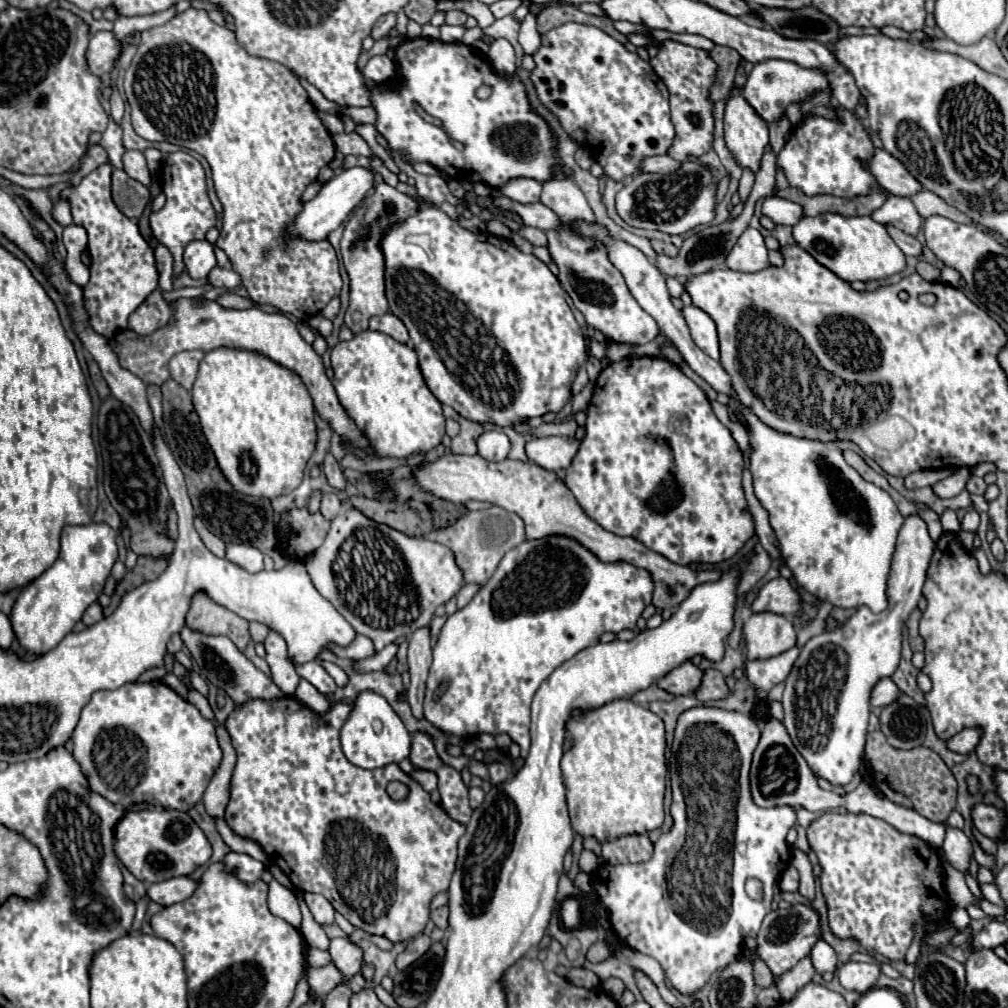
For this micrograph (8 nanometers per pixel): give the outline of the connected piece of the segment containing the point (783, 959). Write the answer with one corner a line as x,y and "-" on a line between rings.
791,905
789,909
777,909
765,915
761,931
757,935
757,953
759,957
769,965
775,979
779,979
783,973
787,973
797,961
807,957
813,949
813,945
821,939
821,925
819,925
819,913
811,905

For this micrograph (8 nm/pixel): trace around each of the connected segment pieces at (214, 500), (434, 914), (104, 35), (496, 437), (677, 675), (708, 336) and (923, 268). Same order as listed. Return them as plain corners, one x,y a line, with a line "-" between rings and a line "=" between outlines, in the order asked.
169,379
161,385
161,393
163,393
163,417
165,417
167,443
169,443
169,449
173,451
173,457
177,459
177,465
185,475
195,515
205,523
205,527
213,535
217,535
225,543
243,543
243,545
257,547
261,553
267,553
273,557
277,569
287,565
289,557
285,557
281,547
277,547
277,527
273,519
271,501
247,495
247,503
245,503
245,495
235,491
233,485
225,479
201,431
199,417
191,403
191,393
187,389
183,389
179,383
=
443,905
443,907
435,909
435,911
431,911
431,921
439,929
447,929
447,915
449,915
449,909
447,909
447,905
=
107,31
95,33
93,39
89,39
89,51
85,53
89,71
93,71
93,75
109,73
113,69
113,63
119,51
121,51
121,45
113,37
113,33
107,33
=
485,431
477,439
477,449
479,449
479,455
483,459
501,461
501,459
507,457
511,445
509,445
509,439
507,439
505,433
501,433
501,431
=
687,661
677,669
669,671
665,677
661,677
657,685
673,695
691,695
701,685
701,675
703,671
695,667
691,661
=
693,305
683,307
683,315
685,315
685,321
691,329
691,337
697,343
697,347
705,351
711,359
719,361
719,341
717,341
717,329
715,329
713,319
705,311
=
919,259
917,273
919,273
925,281
931,281
931,283
937,283
937,281
941,279
941,271
939,271
937,267
933,267
931,263
927,263
925,259

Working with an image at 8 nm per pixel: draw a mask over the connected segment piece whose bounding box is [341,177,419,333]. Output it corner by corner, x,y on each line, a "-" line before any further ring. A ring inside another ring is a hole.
381,177
377,179
375,193
365,197
361,215
353,215
349,223
345,225
345,233
341,239
341,255
343,255
343,265
349,275
349,307
345,311
345,325
353,333
361,333
367,329
367,323
373,315
385,315
389,311
387,299
385,299
385,281
383,281
383,255
379,249
379,239
385,233
385,229
397,221
403,221
419,211
419,205
415,203
413,197
399,193
397,189
389,187
-
361,311
363,321
353,323
351,313

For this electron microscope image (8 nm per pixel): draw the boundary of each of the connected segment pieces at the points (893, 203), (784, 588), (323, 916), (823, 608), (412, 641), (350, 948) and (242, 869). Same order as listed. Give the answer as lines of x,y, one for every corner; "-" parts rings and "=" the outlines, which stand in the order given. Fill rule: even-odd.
887,195
887,201
871,217
881,225
893,225
913,237
923,225
923,217
915,209
913,201
909,197
899,195
=
777,577
761,587
751,609
755,613
771,611
771,613
779,613
785,617
793,617
801,609
801,603
803,601
801,601
797,589
793,589
785,577
=
305,893
305,903
311,909
313,917
317,923
331,923
335,909
331,907
331,903
323,897
323,895
315,895
315,893
=
825,601
819,605
817,617
815,617
807,627
803,627
803,629
797,633
797,645
799,645
799,647
803,647
809,637
815,637
815,635
819,635
819,633
823,633
823,631
827,629
827,615
829,615
831,607
833,607
833,605
831,605
831,603
825,603
=
423,627
415,631
409,637
409,675
411,675
411,685
409,685
409,695
407,701
411,705
411,713
415,719
423,719
423,697
425,697
425,679
431,667
431,641
429,641
429,629
=
335,937
335,939
331,939
329,953
331,953
333,963
343,971
345,977
351,977
351,975
359,973
361,963
363,963
363,951
349,937
=
229,851
223,857
223,865
225,865
225,871
229,871
231,875
237,875
237,879
241,879
247,885
253,885
255,881
259,881
265,871
265,865
261,861
253,859
247,853
237,853
237,851

